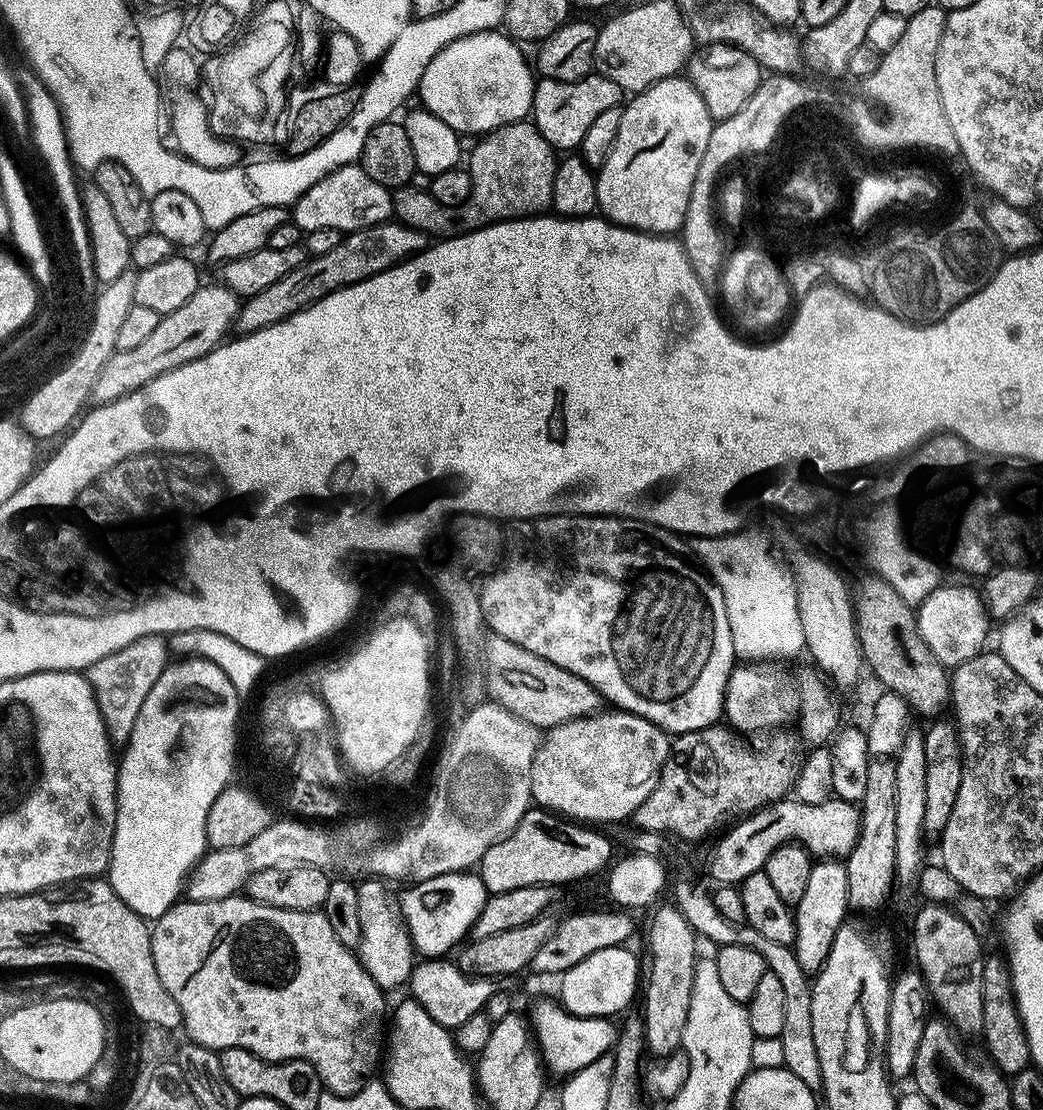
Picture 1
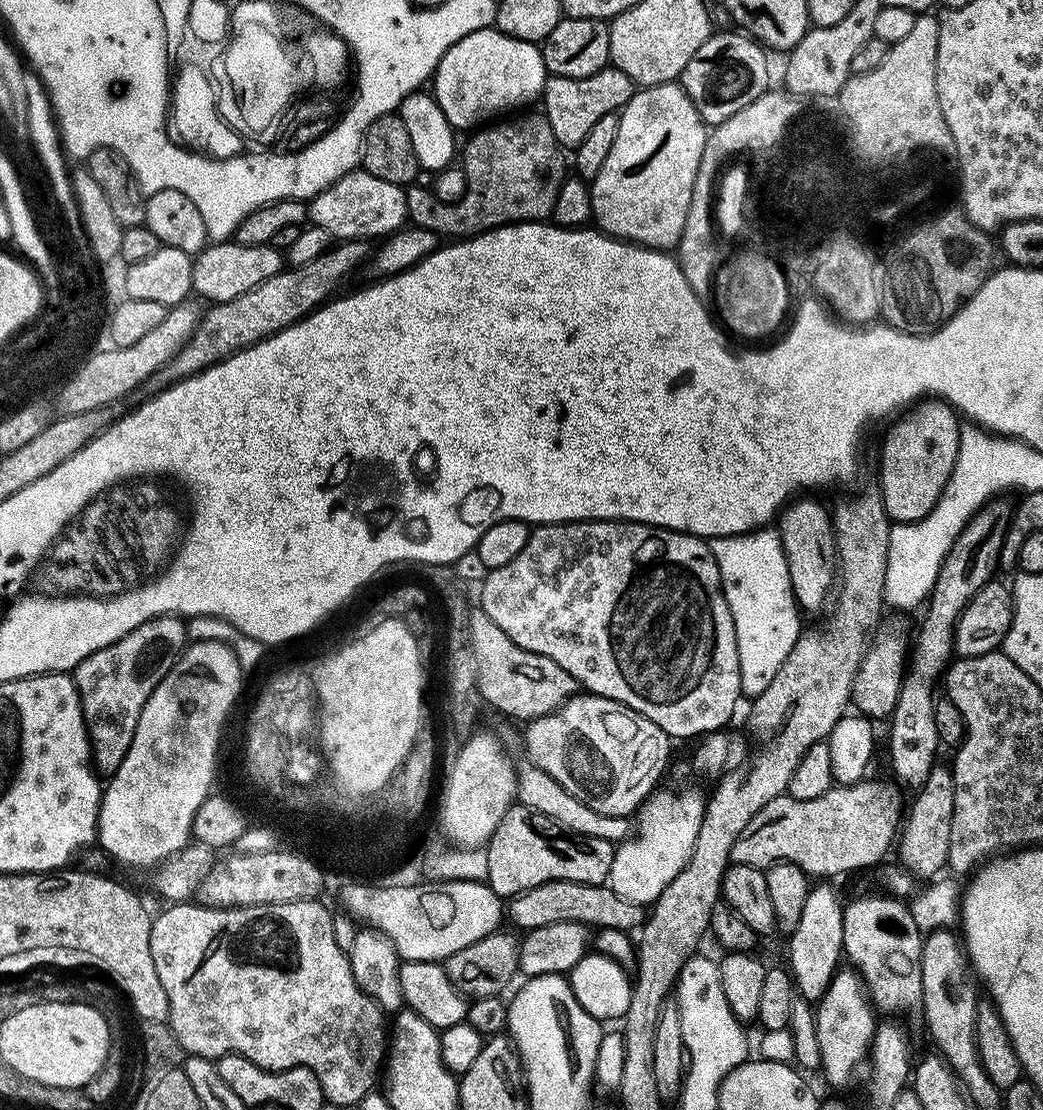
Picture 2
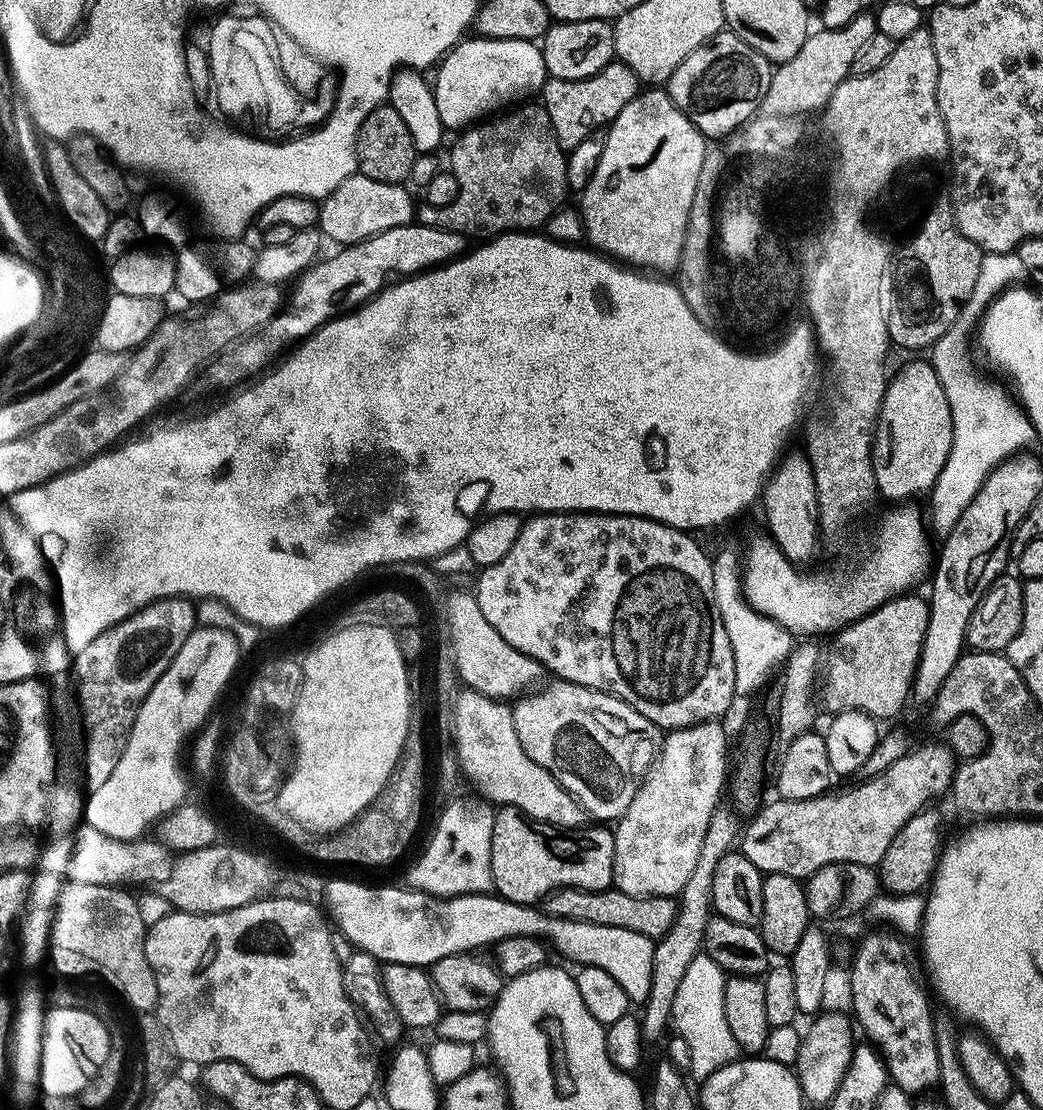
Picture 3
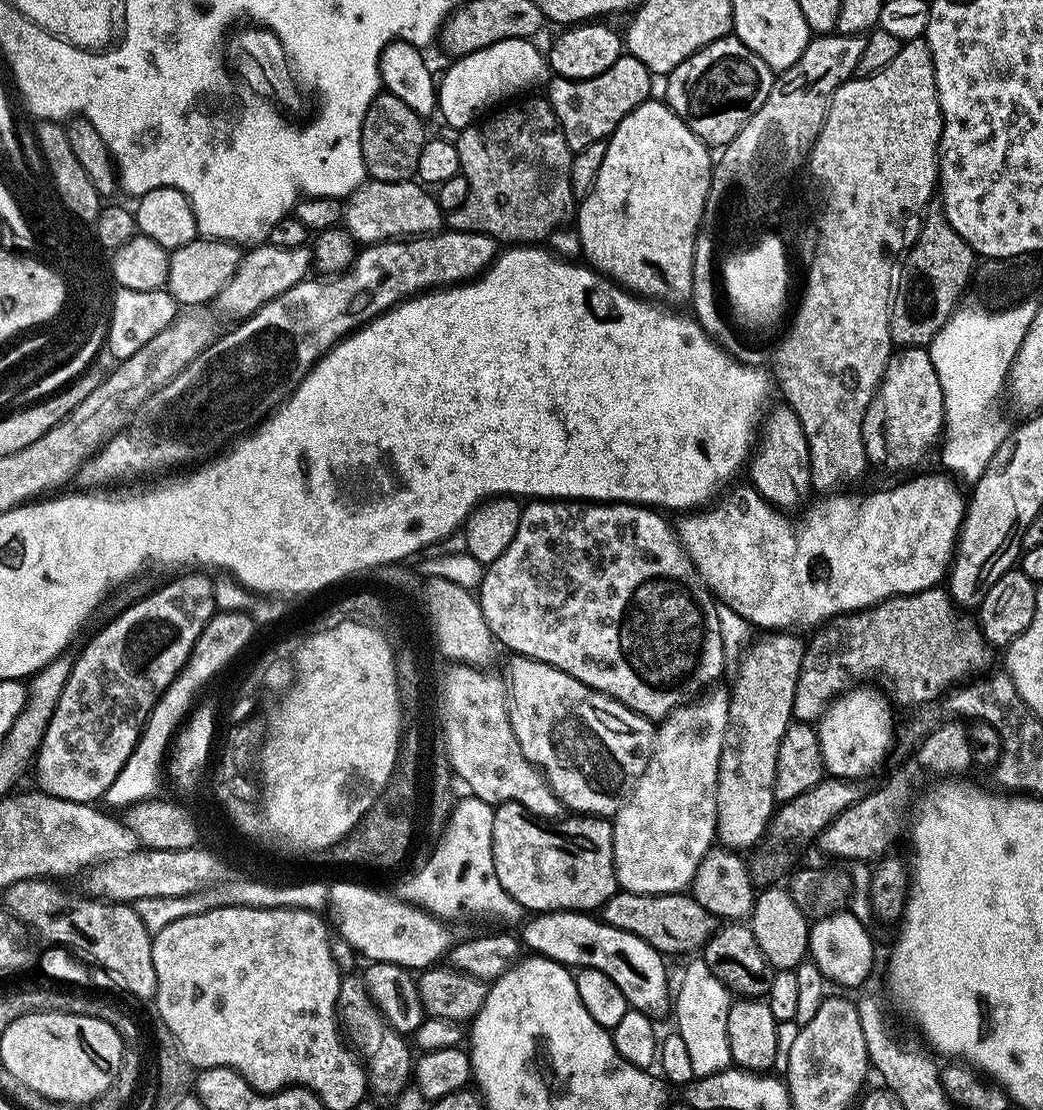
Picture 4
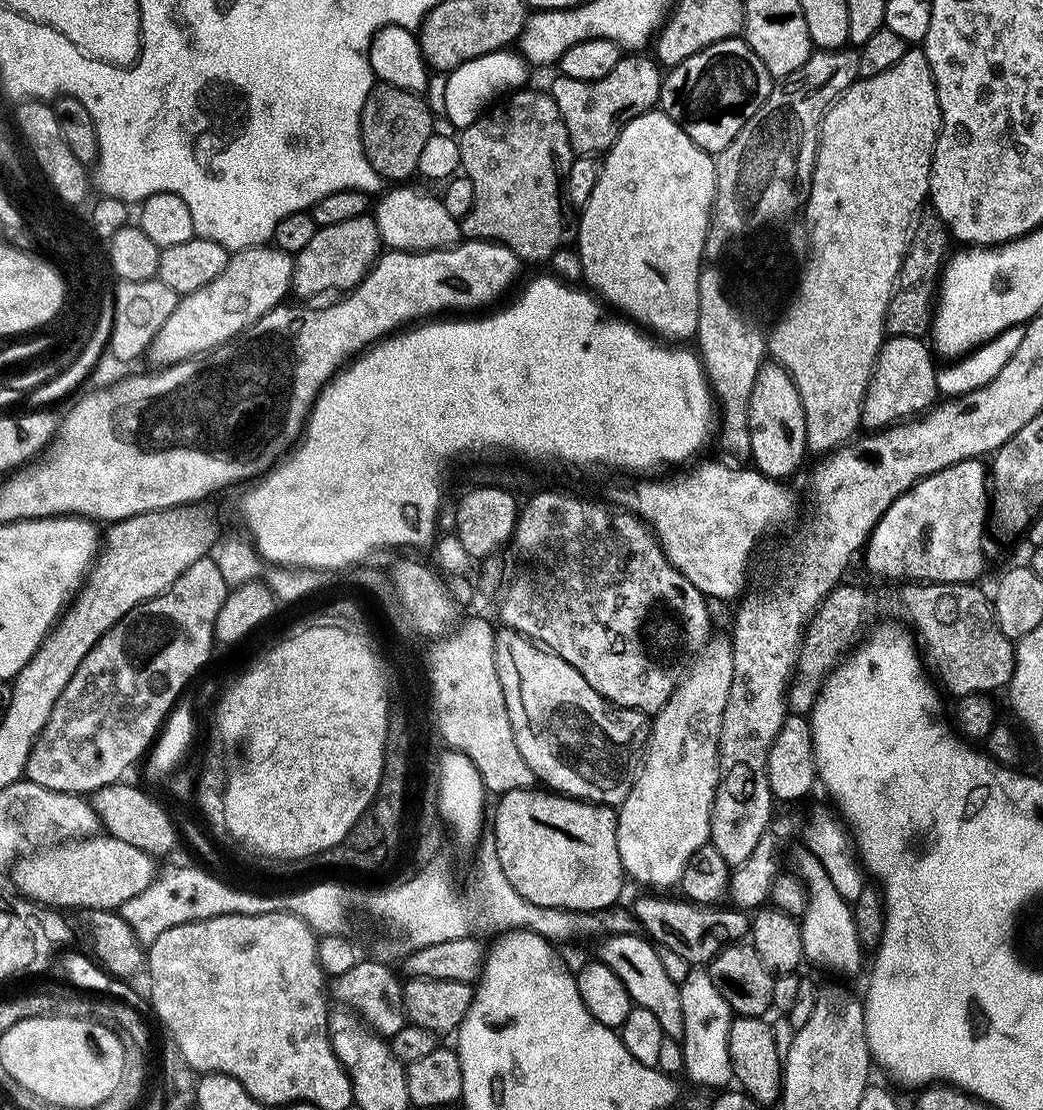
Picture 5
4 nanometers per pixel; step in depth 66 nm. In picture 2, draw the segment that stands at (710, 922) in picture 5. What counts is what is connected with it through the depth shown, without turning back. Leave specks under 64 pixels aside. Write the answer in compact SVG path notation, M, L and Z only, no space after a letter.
M546 882L534 890L515 897L508 906L508 918L525 933L542 926L554 926L562 922L581 924L589 930L620 931L634 933L642 924L641 905L618 898L612 889L604 884L579 884L578 882Z

